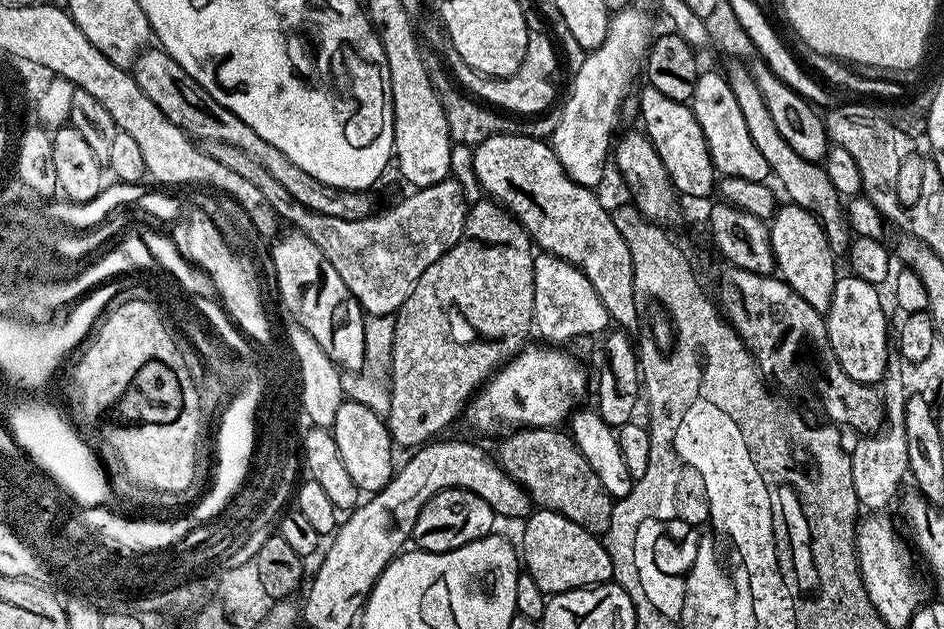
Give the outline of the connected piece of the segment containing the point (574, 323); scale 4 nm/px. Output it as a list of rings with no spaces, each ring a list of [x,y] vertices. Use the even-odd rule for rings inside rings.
[[[540,254],[533,259],[534,266],[534,310],[532,311],[532,323],[535,335],[540,335],[541,341],[552,346],[564,346],[567,340],[572,340],[575,336],[592,336],[595,332],[603,333],[609,327],[608,311],[606,306],[602,306],[602,298],[590,286],[590,278],[582,274],[570,262],[566,262],[557,256]]]

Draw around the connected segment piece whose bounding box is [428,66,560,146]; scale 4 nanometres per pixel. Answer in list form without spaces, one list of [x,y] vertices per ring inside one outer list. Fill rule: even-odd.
[[[435,66],[429,67],[428,77],[432,83],[432,89],[436,91],[438,98],[442,102],[442,110],[446,114],[448,132],[452,136],[453,145],[467,144],[475,146],[486,142],[486,138],[494,138],[502,134],[532,136],[535,140],[542,140],[551,137],[554,126],[558,126],[559,107],[553,106],[547,112],[533,115],[531,118],[517,118],[515,115],[505,114],[500,110],[493,110],[491,107],[477,102],[471,95],[465,94],[457,87],[453,77],[443,67],[440,68],[435,68]]]

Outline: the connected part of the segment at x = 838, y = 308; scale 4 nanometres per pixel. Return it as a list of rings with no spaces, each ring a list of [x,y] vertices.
[[[847,274],[837,277],[831,304],[825,315],[825,328],[828,336],[828,347],[835,355],[837,362],[845,370],[848,377],[863,384],[877,385],[888,372],[888,348],[890,352],[890,324],[886,322],[886,314],[875,286],[867,277],[858,274]]]

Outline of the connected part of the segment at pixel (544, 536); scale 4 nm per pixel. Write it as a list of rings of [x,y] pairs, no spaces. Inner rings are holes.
[[[548,508],[530,512],[523,524],[520,544],[518,540],[520,562],[525,573],[534,580],[534,584],[545,596],[592,587],[593,584],[609,583],[613,579],[607,545],[595,533]]]

